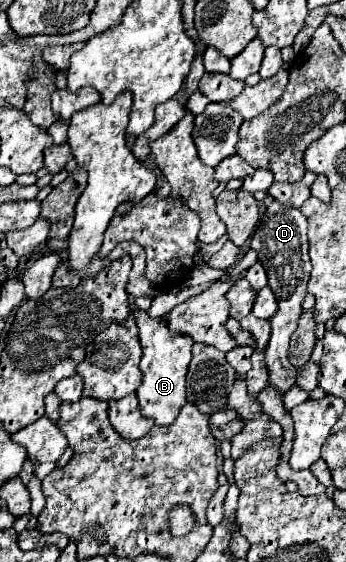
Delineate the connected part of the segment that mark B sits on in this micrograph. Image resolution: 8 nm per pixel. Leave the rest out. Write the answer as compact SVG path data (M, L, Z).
M129 302L131 312L135 314L137 328L139 328L139 340L143 346L143 358L141 358L141 372L143 380L137 388L137 400L139 408L145 416L153 418L157 426L171 426L179 414L179 410L185 406L185 376L191 362L191 346L193 340L187 334L171 332L165 318L151 318L145 310L135 308L133 302Z

